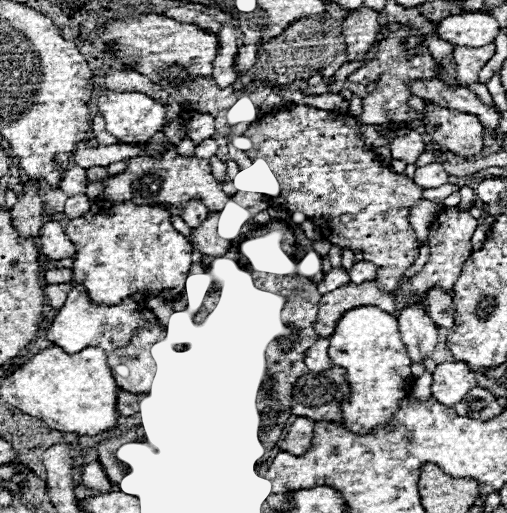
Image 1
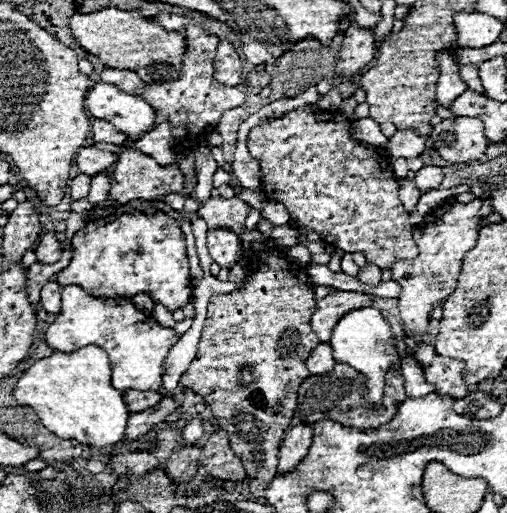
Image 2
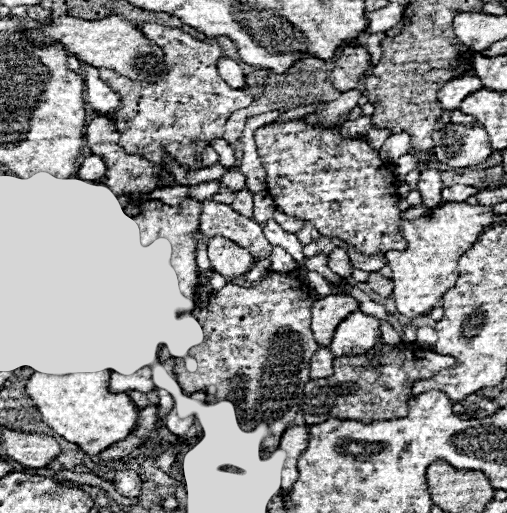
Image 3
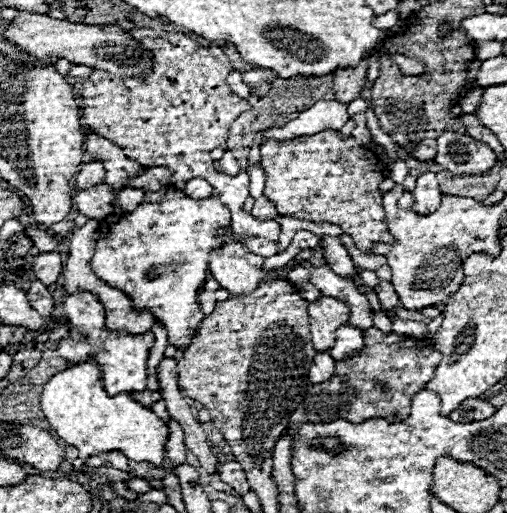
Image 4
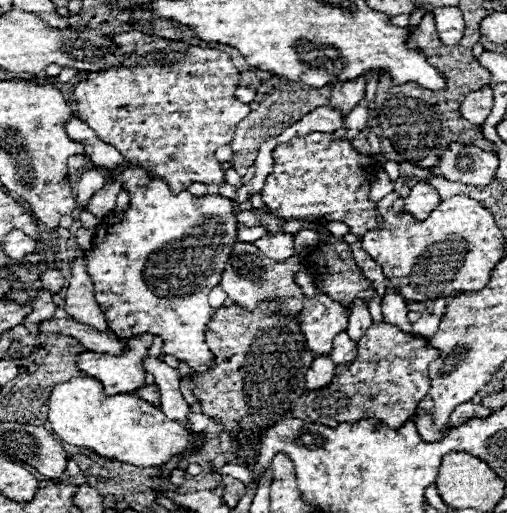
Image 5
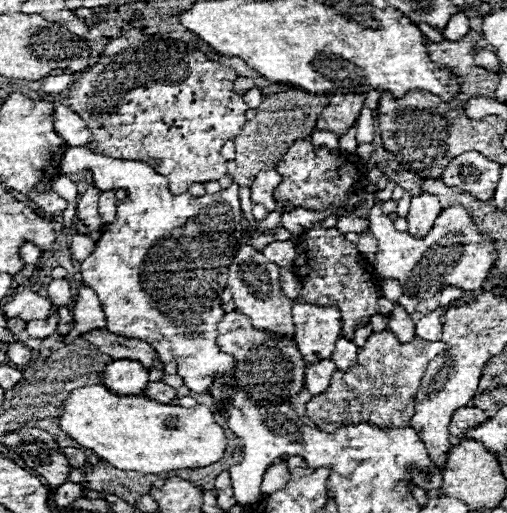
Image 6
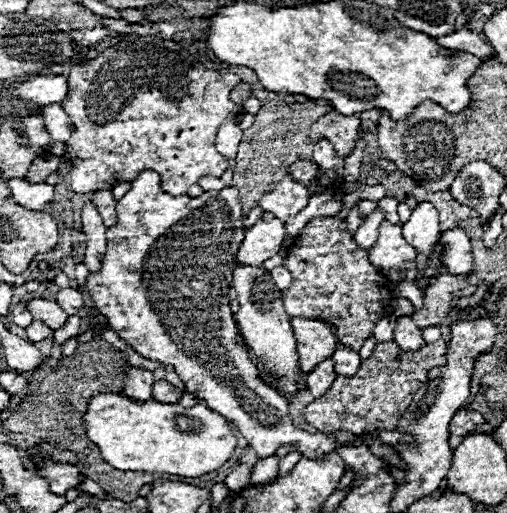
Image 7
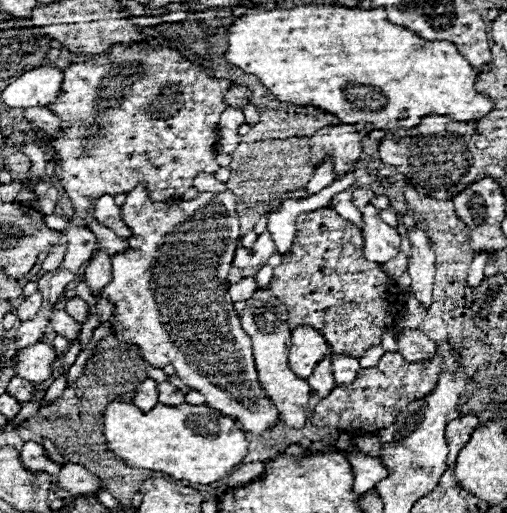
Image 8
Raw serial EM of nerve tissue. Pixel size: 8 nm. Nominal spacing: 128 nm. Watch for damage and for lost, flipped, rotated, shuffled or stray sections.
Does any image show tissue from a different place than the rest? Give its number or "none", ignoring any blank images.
none

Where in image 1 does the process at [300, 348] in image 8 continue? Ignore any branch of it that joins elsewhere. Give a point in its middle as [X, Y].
[342, 300]

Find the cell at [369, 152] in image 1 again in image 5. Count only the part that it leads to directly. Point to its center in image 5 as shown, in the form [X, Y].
[316, 177]

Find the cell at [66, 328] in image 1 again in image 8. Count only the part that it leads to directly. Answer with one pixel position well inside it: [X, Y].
[148, 396]

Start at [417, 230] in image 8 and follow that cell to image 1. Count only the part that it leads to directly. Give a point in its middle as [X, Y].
[430, 176]

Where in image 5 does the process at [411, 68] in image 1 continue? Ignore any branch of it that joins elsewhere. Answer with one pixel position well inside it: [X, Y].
[420, 123]

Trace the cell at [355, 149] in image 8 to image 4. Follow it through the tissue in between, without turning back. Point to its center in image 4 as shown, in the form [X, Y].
[349, 83]

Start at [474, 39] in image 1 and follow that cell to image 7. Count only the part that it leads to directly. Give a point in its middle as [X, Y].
[504, 29]

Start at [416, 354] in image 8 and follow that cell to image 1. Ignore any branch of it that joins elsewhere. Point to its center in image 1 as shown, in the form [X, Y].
[361, 272]

